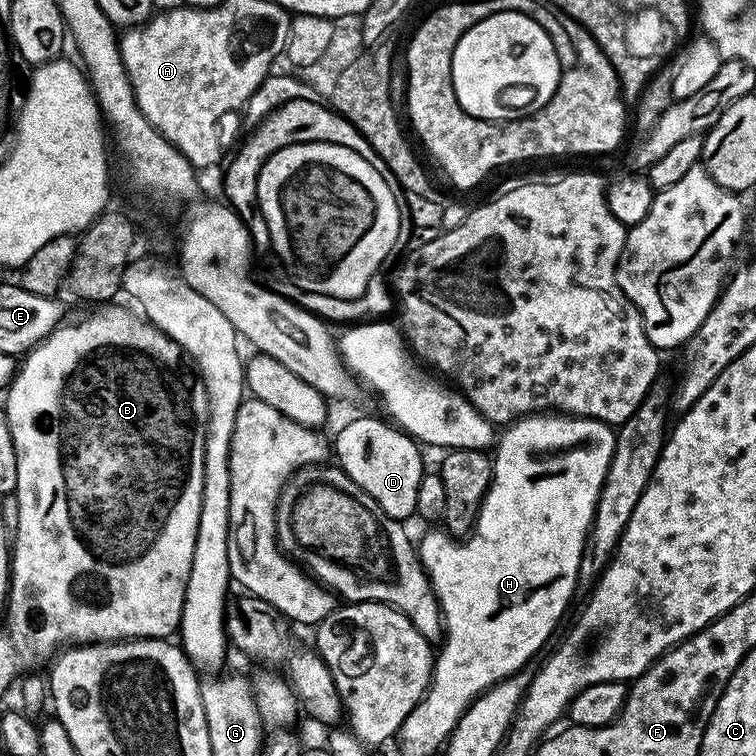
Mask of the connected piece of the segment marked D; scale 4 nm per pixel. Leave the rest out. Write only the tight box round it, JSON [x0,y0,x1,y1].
[334,416,426,522]

